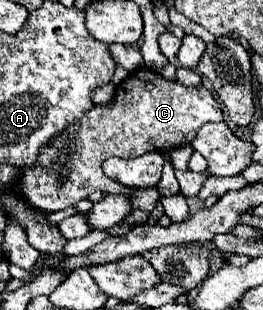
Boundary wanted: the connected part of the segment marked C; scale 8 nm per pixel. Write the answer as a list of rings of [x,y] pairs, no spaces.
[[[139,69],[135,73],[131,73],[115,91],[115,99],[111,101],[109,107],[101,107],[95,105],[77,125],[71,125],[69,129],[65,129],[59,139],[55,139],[51,145],[47,145],[41,155],[39,161],[33,169],[23,169],[21,175],[21,185],[19,191],[23,193],[23,197],[37,209],[43,211],[61,211],[69,205],[79,203],[81,199],[89,197],[93,191],[105,191],[109,195],[121,194],[131,197],[133,203],[133,211],[136,209],[145,209],[145,211],[153,211],[157,201],[161,195],[156,187],[148,189],[132,189],[124,187],[119,183],[109,181],[103,171],[101,171],[101,163],[107,157],[139,157],[143,153],[149,151],[161,151],[161,149],[175,149],[181,145],[187,145],[195,139],[199,127],[203,123],[209,121],[223,121],[223,111],[221,111],[221,103],[205,89],[205,87],[185,87],[179,81],[167,81],[163,79],[159,73],[151,71],[151,69]]]

